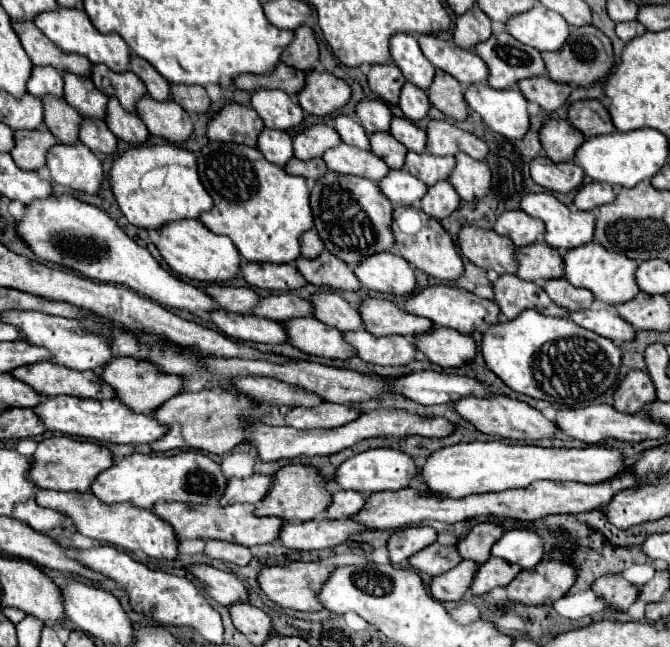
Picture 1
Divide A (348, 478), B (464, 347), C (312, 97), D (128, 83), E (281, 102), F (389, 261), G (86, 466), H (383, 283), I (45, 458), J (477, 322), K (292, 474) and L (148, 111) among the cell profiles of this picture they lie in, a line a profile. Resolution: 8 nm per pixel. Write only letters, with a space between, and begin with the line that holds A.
A
B
C
D
E
F H
G I
J
K
L

